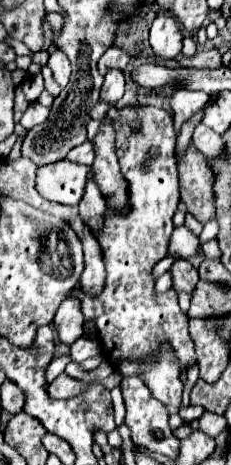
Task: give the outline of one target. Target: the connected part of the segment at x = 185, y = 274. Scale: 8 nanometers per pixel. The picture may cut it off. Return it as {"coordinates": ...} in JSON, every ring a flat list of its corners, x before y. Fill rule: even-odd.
{"coordinates":[[178,259,174,265,172,265,172,275,174,275,174,289,176,291,180,291,180,289,184,289,184,291,188,291,188,293,192,293,194,289,196,289,196,283,200,281,200,277,198,277,198,271,194,269,194,265,190,263,190,261,186,261,186,259]]}

